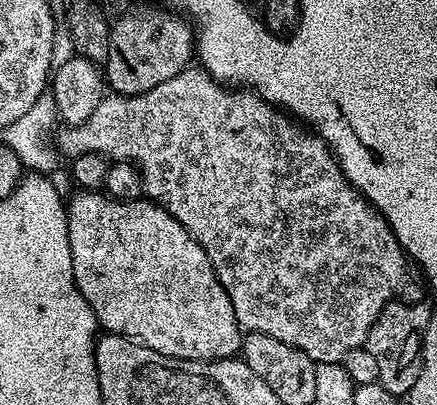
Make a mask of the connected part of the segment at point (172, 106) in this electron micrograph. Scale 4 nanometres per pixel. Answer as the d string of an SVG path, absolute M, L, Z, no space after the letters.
M190 67L175 75L175 79L167 79L167 83L159 83L159 87L146 93L134 97L106 96L105 100L99 103L99 107L95 107L89 121L62 130L62 133L58 132L55 137L55 145L62 158L72 159L84 153L100 153L110 162L132 161L137 166L144 196L162 205L201 244L207 259L211 259L215 275L235 307L235 319L242 330L271 335L271 339L279 339L279 343L291 343L291 347L299 347L299 351L306 353L315 362L335 365L344 362L344 357L352 349L360 350L364 346L375 319L379 319L383 307L394 300L393 288L401 281L401 272L405 265L407 266L407 258L401 244L395 239L389 222L375 206L361 196L361 191L353 188L351 182L345 178L337 164L337 158L333 156L325 140L302 127L292 116L281 111L275 112L274 106L262 99L258 93L245 87L234 91L213 80L204 68Z

